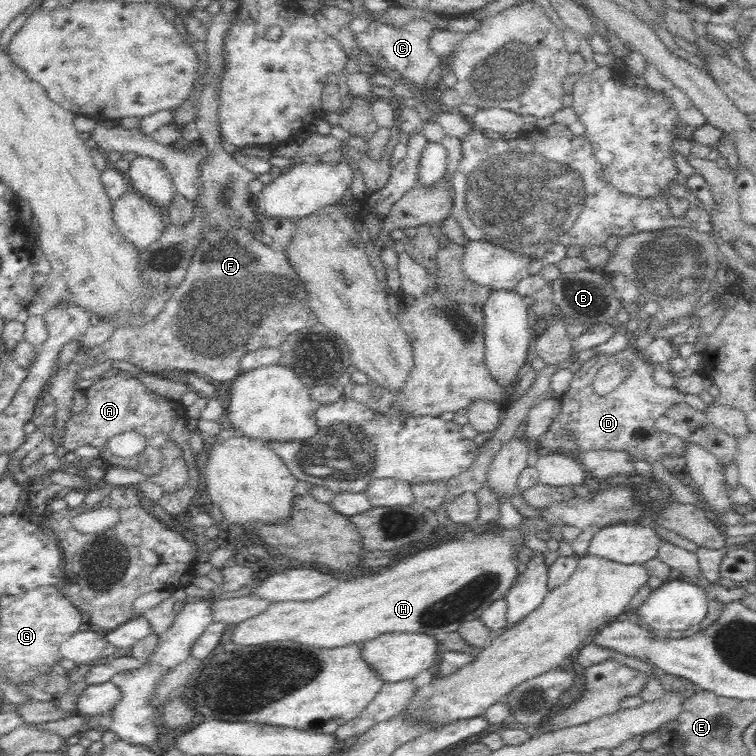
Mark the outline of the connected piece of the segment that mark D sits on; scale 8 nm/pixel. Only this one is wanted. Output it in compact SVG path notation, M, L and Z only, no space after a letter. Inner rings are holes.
M628 346L615 355L595 355L582 362L581 368L573 373L570 387L560 397L560 412L557 418L538 441L537 449L544 454L572 454L578 449L605 450L614 454L615 451L621 450L649 464L656 460L662 461L662 458L668 455L678 455L683 460L686 442L658 431L655 428L655 420L676 402L685 402L703 413L707 404L698 395L680 393L674 386L659 386L652 375L655 367L648 365L633 346ZM614 361L630 364L628 369L633 374L632 379L621 383L614 391L604 396L596 394L593 391L593 382L597 372Z

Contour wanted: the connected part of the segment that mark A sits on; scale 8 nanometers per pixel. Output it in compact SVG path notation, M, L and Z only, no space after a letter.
M121 372L118 376L112 376L112 378L106 378L106 380L102 378L98 382L93 382L86 389L86 404L83 411L72 415L65 422L57 440L63 441L61 452L74 452L79 446L88 444L88 446L96 446L102 453L107 449L106 444L112 436L123 432L136 431L145 438L145 447L142 452L135 454L132 458L123 459L122 463L111 464L110 466L124 466L128 469L140 471L140 473L146 475L146 478L160 472L160 468L162 468L162 446L168 440L173 440L183 447L183 458L185 458L190 476L187 485L174 492L174 508L168 508L165 511L175 516L184 515L190 509L188 506L190 506L192 498L196 496L196 490L198 490L198 497L202 496L202 476L196 473L195 456L189 446L191 432L185 425L185 420L189 414L189 409L180 400L162 398L159 394L148 390L136 378Z

